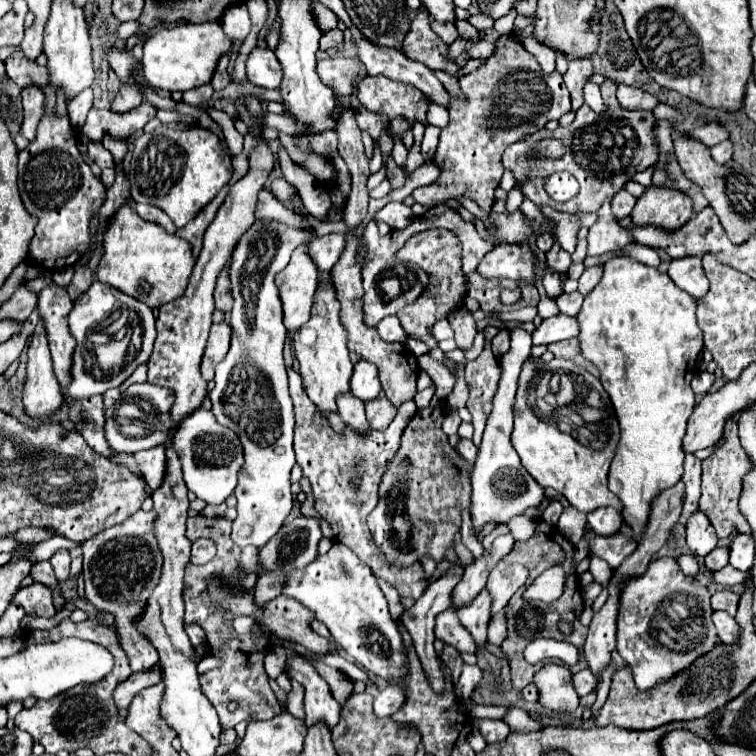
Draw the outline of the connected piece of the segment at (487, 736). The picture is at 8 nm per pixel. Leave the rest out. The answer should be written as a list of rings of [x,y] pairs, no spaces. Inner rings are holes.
[[[478,720],[478,726],[480,726],[480,734],[488,744],[502,742],[510,732],[508,724],[502,720]]]

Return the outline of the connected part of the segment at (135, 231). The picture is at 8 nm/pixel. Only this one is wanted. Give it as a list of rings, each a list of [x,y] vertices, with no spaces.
[[[122,206],[102,232],[102,258],[94,278],[146,302],[150,308],[158,308],[184,292],[194,262],[188,242],[140,218],[130,206]]]

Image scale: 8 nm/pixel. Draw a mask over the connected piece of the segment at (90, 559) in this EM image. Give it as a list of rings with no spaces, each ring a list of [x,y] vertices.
[[[138,510],[128,520],[118,526],[112,526],[98,536],[82,542],[84,554],[84,582],[86,582],[86,598],[98,608],[116,616],[116,634],[122,650],[128,656],[132,672],[144,672],[158,664],[158,652],[152,648],[146,638],[142,638],[132,620],[142,614],[146,598],[152,594],[154,586],[160,578],[162,554],[156,546],[152,534],[152,522],[156,514]]]

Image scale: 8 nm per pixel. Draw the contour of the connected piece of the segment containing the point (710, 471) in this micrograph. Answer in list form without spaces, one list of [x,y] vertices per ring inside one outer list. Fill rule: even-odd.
[[[728,420],[724,426],[724,436],[726,444],[716,450],[712,456],[708,456],[702,462],[702,496],[700,496],[700,510],[708,516],[712,526],[716,528],[718,538],[728,538],[734,532],[748,532],[748,524],[744,516],[738,510],[738,496],[742,490],[742,476],[748,472],[750,462],[746,452],[740,446],[738,440],[738,426],[734,420]]]

